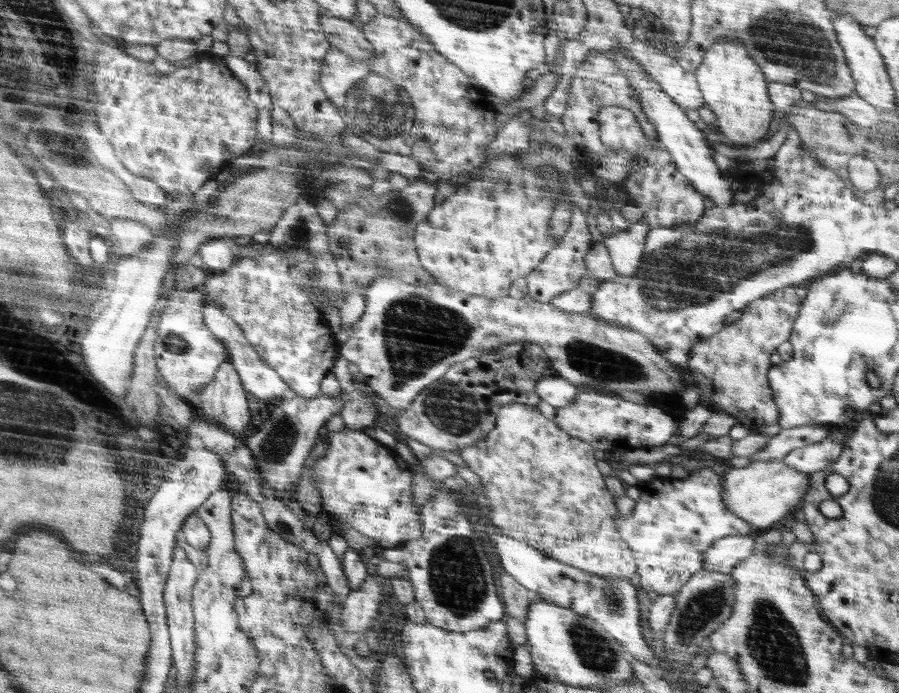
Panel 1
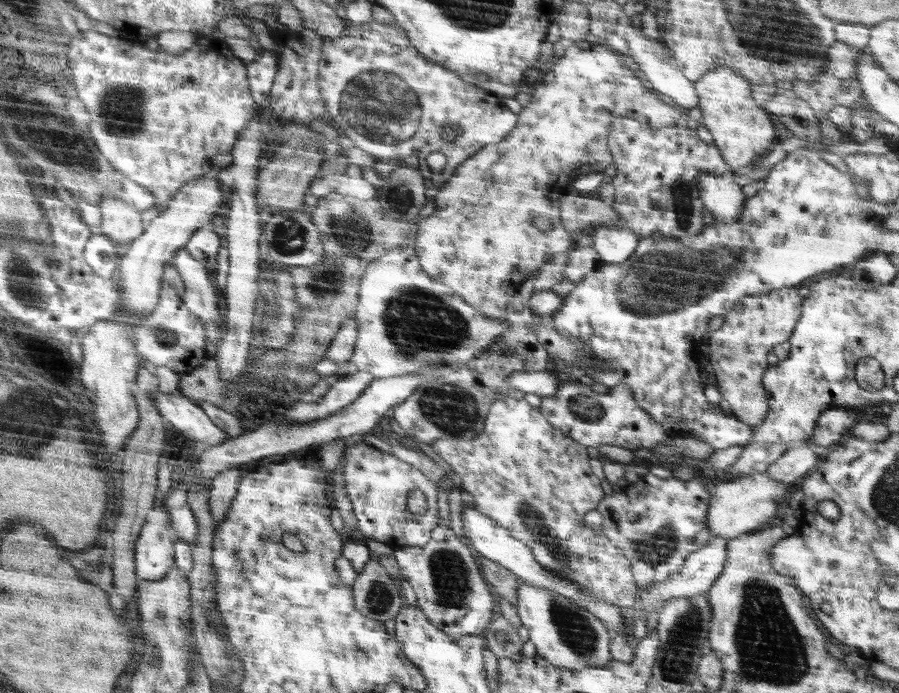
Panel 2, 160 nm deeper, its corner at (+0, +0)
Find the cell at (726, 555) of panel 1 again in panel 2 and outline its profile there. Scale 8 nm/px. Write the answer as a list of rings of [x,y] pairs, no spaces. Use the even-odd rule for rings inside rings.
[[[725,538],[712,539],[702,549],[692,553],[687,558],[686,564],[679,570],[678,573],[672,574],[667,581],[656,583],[655,585],[648,586],[647,589],[642,589],[640,593],[640,606],[642,606],[642,614],[644,618],[648,618],[652,608],[657,608],[659,611],[664,606],[664,600],[671,598],[688,598],[689,596],[696,596],[703,592],[709,592],[710,587],[722,572],[726,555],[727,555],[727,542]]]

